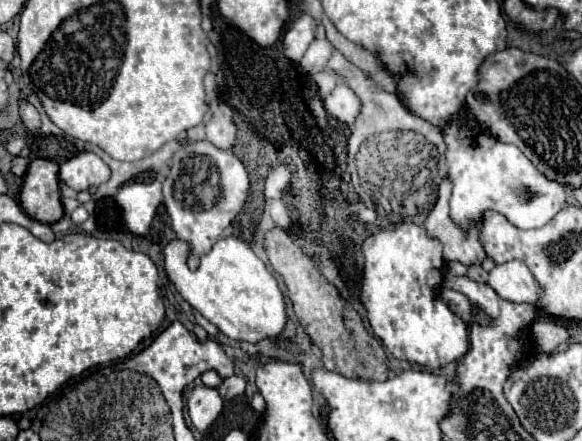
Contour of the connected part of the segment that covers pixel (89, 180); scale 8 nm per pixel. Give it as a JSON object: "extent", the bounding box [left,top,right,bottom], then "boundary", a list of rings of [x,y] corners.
{"extent":[59,151,109,191],"boundary":[[[81,151],[75,157],[67,159],[59,167],[59,177],[73,189],[83,191],[87,187],[97,187],[109,179],[109,167],[101,161],[99,155],[91,151]]]}

